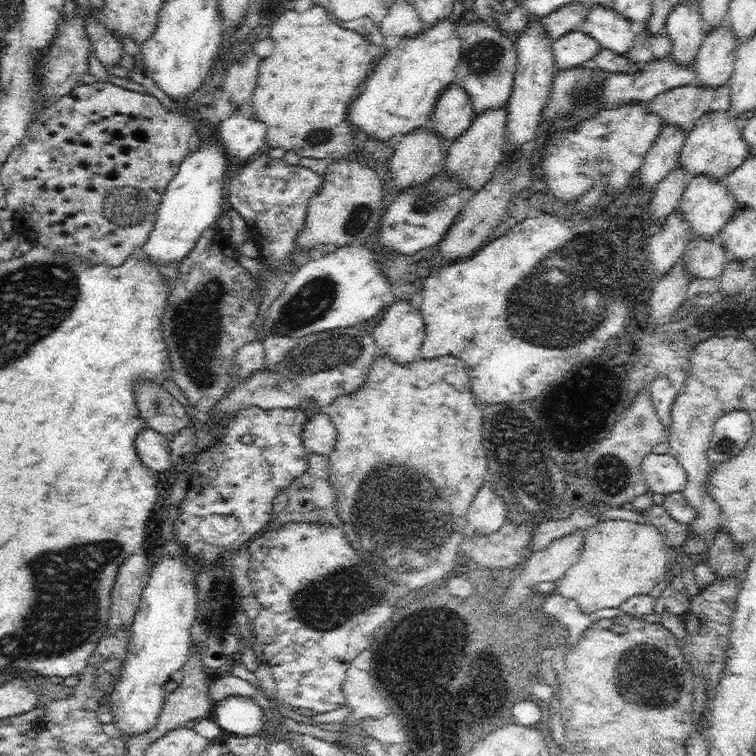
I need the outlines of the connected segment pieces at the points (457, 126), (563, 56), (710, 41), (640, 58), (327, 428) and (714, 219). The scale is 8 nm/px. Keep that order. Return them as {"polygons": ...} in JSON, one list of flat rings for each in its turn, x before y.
{"polygons":[[[452,82,440,93,429,127,448,143,471,128,475,114,469,94]],[[581,30,566,32,552,43,553,55,559,70,568,70,590,62,600,52,597,40]],[[727,21,705,33,704,42,693,64,698,86,716,89,729,82,737,59,737,44,735,34]],[[647,23,644,31,635,35,632,48,625,52,625,57,636,64,640,64,640,68,646,62,658,60,658,58,669,58,671,56,672,43,666,32,658,34,658,36,650,36,647,32]],[[316,411,304,424,304,430,300,436,307,450,329,456,330,452,334,450,334,444,336,444,336,434,335,426,330,417]],[[696,174,691,176,690,182,686,185,677,210,681,217,690,224,692,238,716,240,725,224,739,208,736,199,728,194,724,180,716,180,705,174]]]}

